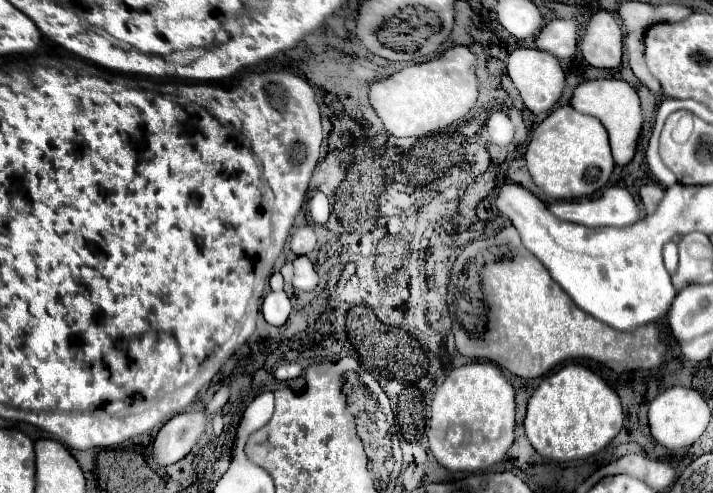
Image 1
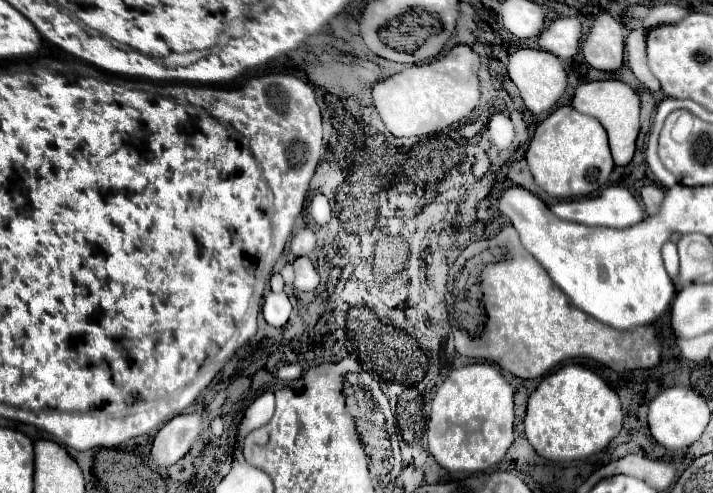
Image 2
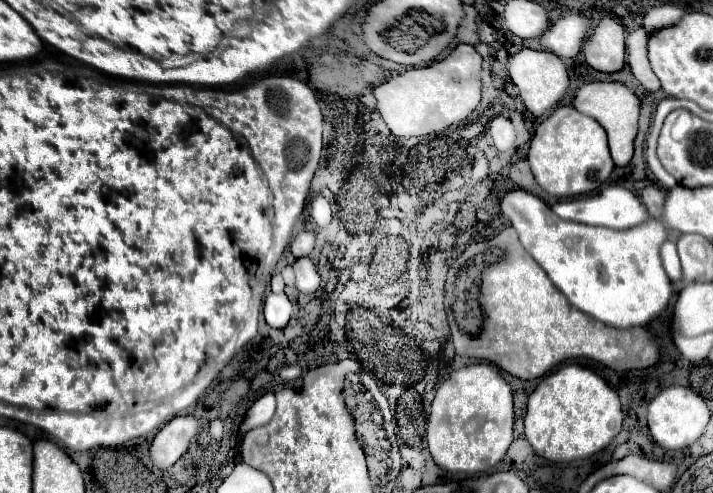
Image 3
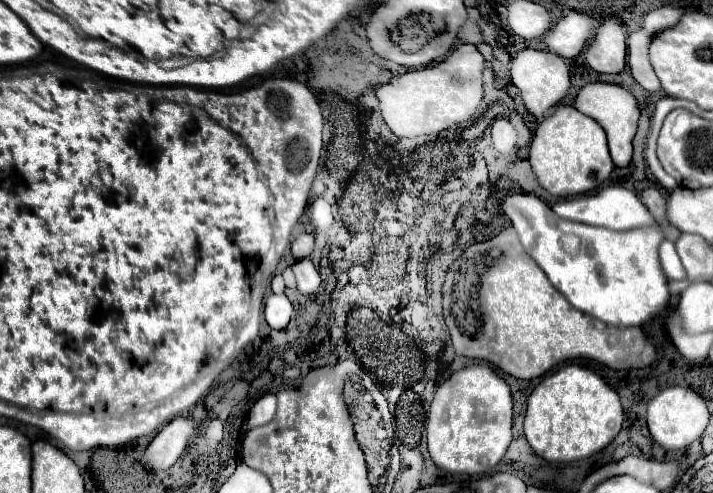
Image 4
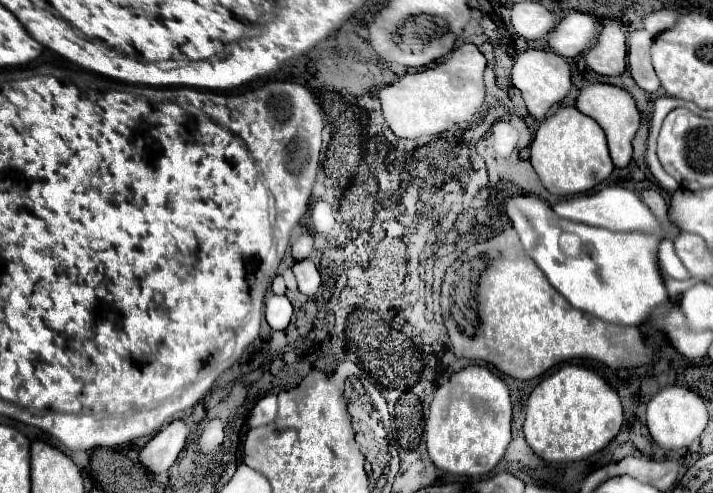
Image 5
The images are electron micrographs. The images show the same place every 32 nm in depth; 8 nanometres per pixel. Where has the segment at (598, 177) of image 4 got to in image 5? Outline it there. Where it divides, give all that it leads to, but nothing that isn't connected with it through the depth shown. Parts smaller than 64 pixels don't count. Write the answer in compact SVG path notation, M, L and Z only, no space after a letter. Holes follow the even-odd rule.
M560 106L554 116L546 118L538 126L536 138L530 146L530 164L544 188L556 196L588 192L598 186L596 182L606 180L614 170L604 130L596 120L578 112L574 106Z

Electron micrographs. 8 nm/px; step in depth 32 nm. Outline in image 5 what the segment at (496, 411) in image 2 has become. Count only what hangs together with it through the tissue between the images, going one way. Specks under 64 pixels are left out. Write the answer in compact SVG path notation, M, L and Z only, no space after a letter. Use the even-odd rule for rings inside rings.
M468 366L456 374L450 376L446 384L442 384L434 392L434 400L430 404L430 414L424 426L426 432L426 444L428 454L436 468L450 472L450 474L466 474L466 476L482 476L488 474L504 456L512 434L510 434L510 422L512 422L512 402L510 402L510 390L506 382L496 376L488 366Z

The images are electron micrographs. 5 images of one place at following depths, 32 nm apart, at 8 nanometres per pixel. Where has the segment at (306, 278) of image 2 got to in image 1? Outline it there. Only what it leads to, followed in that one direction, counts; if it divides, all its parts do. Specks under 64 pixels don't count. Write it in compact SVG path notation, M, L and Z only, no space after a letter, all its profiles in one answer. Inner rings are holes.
M298 256L292 264L294 264L292 286L298 290L314 290L318 284L318 274L316 274L312 262L306 256Z

